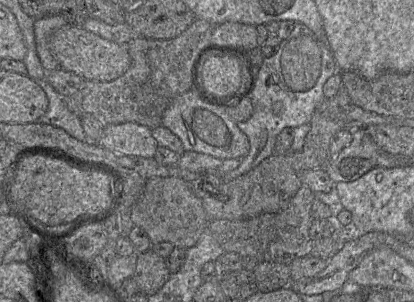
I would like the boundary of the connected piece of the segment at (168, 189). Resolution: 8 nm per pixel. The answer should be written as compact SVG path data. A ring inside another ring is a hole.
M180 177L146 179L144 191L131 208L130 215L134 225L147 233L152 244L170 242L175 247L185 249L194 246L209 225L201 199L193 194L189 183Z

